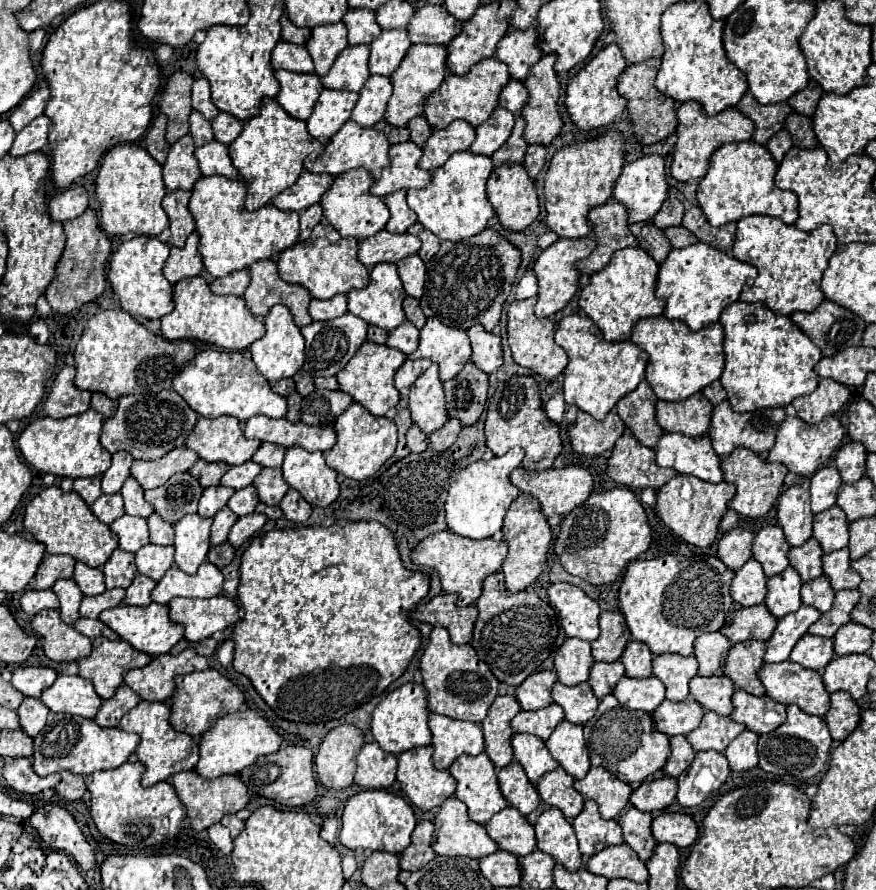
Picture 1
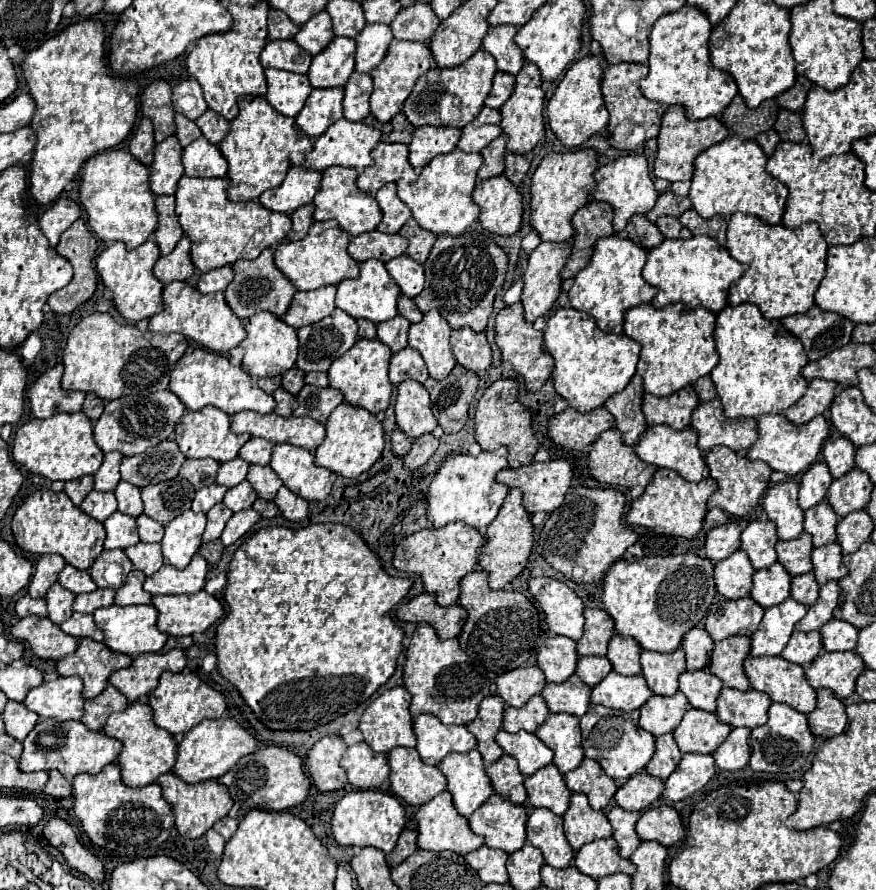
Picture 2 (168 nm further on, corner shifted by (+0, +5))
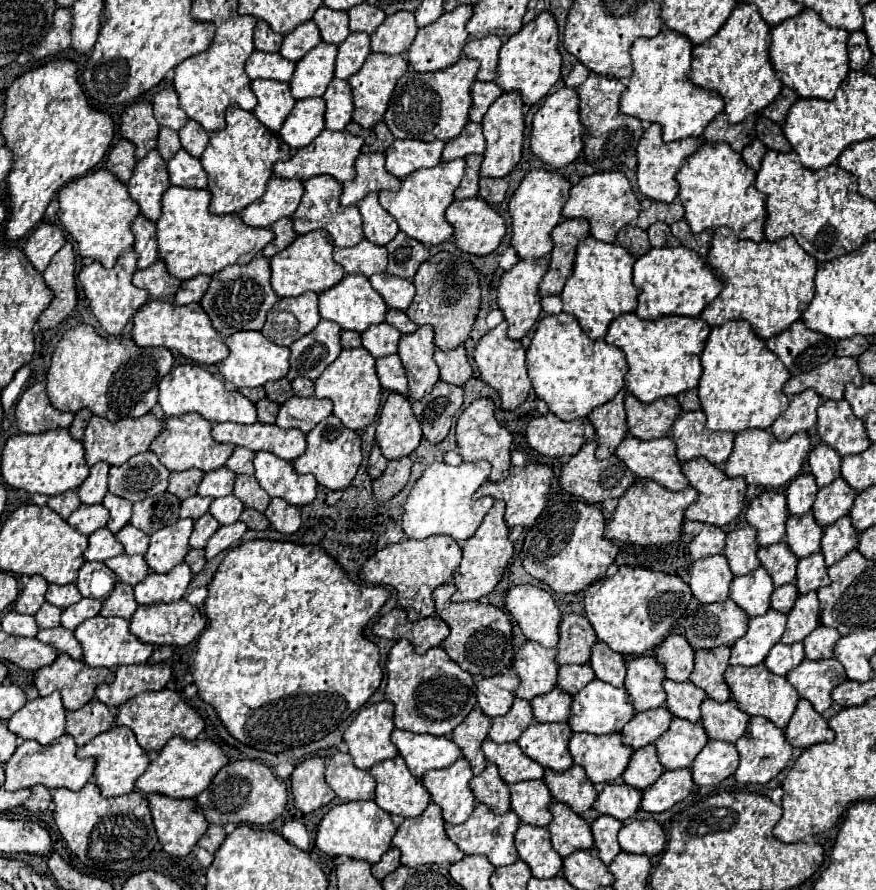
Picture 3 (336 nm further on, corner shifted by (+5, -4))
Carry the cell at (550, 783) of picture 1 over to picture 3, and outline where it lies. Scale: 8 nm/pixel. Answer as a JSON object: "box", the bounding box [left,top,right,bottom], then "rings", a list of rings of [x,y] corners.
{"box":[509,780,553,826],"rings":[[[525,780],[509,786],[511,790],[511,810],[519,816],[523,824],[547,826],[549,802],[553,800],[543,780]]]}

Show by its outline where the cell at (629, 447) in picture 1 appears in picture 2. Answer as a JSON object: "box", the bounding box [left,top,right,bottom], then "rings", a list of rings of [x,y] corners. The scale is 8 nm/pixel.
{"box":[588,429,658,487],"rings":[[[610,429],[610,431],[602,433],[592,447],[594,449],[588,455],[590,457],[590,473],[592,473],[594,479],[598,479],[604,485],[624,485],[624,487],[642,485],[642,487],[646,487],[650,483],[650,479],[654,477],[654,473],[658,471],[658,467],[654,467],[650,463],[644,463],[634,453],[634,447],[624,443],[622,433],[618,429]]]}

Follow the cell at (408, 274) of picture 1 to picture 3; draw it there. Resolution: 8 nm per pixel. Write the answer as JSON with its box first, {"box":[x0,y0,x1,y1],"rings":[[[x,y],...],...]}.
{"box":[369,274,415,312],"rings":[[[373,274],[369,282],[375,288],[375,292],[379,292],[379,296],[385,300],[389,308],[395,308],[401,312],[409,308],[413,294],[415,294],[415,286],[411,280],[393,278],[391,274]]]}

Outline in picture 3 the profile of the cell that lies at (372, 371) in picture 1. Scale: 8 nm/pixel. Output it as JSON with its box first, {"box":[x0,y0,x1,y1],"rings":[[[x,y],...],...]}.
{"box":[313,348,381,432],"rings":[[[365,348],[341,350],[337,360],[315,380],[313,388],[317,398],[327,398],[333,402],[333,416],[337,416],[347,428],[355,432],[369,426],[381,406],[381,384],[375,372],[375,358],[367,354]]]}

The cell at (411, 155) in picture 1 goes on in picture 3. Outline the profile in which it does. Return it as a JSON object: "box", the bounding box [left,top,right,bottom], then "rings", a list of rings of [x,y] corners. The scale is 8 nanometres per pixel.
{"box":[341,152,401,206],"rings":[[[373,152],[373,154],[361,154],[355,160],[355,178],[341,184],[341,206],[351,206],[361,202],[365,194],[379,192],[379,190],[399,190],[401,180],[391,176],[385,170],[385,154]]]}

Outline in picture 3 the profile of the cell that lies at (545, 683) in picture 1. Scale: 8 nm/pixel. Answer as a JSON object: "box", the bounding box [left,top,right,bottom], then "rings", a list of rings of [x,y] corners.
{"box":[477,676,517,718],"rings":[[[489,676],[481,678],[477,684],[477,706],[489,718],[505,716],[515,700],[513,688],[517,688],[517,676]]]}

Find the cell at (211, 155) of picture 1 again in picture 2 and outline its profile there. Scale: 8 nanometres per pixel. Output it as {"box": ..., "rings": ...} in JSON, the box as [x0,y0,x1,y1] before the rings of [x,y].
{"box":[182,137,228,177],"rings":[[[206,137],[196,139],[184,149],[182,163],[184,173],[190,177],[226,177],[228,173],[228,161]]]}

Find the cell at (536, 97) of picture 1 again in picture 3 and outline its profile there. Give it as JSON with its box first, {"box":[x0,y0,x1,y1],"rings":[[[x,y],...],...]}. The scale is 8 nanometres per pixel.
{"box":[479,92,525,178],"rings":[[[517,92],[501,94],[485,112],[481,126],[483,126],[483,136],[487,140],[487,146],[483,152],[483,164],[479,168],[479,174],[489,178],[503,178],[521,160],[521,144],[523,144],[523,130],[525,130],[521,96]]]}

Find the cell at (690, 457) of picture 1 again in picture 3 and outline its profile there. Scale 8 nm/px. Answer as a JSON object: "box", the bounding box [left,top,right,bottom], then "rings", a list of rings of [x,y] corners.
{"box":[615,436,689,490],"rings":[[[633,436],[623,438],[623,442],[615,448],[617,458],[625,462],[625,466],[637,478],[649,478],[661,484],[667,490],[683,490],[689,486],[687,478],[681,474],[681,466],[675,456],[675,446],[671,438],[657,440],[639,440]]]}

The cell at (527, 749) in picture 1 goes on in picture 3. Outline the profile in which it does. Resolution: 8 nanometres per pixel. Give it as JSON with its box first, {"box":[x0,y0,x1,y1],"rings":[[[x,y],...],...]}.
{"box":[481,740,543,784],"rings":[[[485,740],[481,750],[485,754],[485,760],[499,768],[499,774],[507,784],[543,778],[543,766],[527,758],[515,742],[497,744],[493,740]]]}

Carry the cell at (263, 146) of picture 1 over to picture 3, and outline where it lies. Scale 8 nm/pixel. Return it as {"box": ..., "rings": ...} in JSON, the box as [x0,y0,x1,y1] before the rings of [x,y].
{"box":[199,104,281,214],"rings":[[[231,104],[225,110],[225,124],[225,130],[209,134],[209,144],[199,160],[209,180],[209,210],[213,210],[213,214],[241,214],[241,210],[265,192],[265,186],[273,174],[273,162],[281,160],[281,148],[279,138],[265,130],[251,112],[241,110],[237,104]]]}

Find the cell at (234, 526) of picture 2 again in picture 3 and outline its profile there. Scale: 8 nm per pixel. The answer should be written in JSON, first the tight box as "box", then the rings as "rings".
{"box":[205,522,247,560],"rings":[[[235,522],[229,526],[221,526],[207,542],[205,546],[205,558],[211,560],[213,556],[217,556],[219,552],[231,548],[231,544],[235,544],[237,540],[241,540],[241,536],[247,532],[247,526],[243,522]]]}

